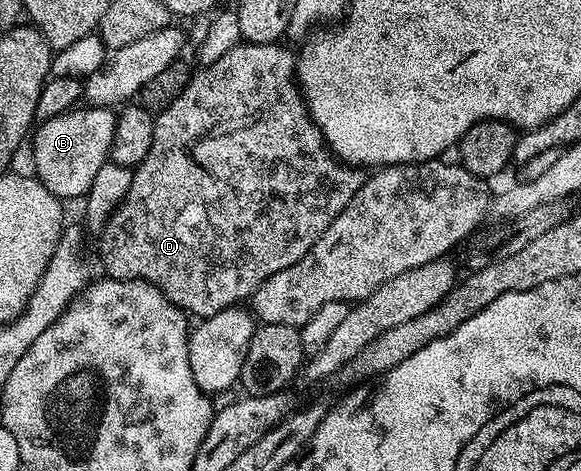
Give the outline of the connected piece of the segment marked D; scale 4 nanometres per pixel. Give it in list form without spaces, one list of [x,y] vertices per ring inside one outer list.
[[[242,42],[233,47],[214,63],[202,66],[202,71],[198,70],[192,76],[179,97],[156,116],[151,149],[147,149],[147,157],[143,157],[143,161],[133,171],[131,189],[99,231],[101,263],[105,266],[104,274],[108,278],[141,279],[144,283],[154,283],[182,311],[190,316],[197,315],[196,317],[206,319],[228,307],[244,304],[257,292],[259,285],[267,281],[267,277],[275,277],[275,273],[299,262],[306,253],[312,251],[319,237],[323,237],[327,225],[331,225],[331,221],[339,217],[351,197],[359,193],[359,189],[365,184],[366,172],[360,166],[342,163],[329,150],[321,130],[315,126],[309,115],[309,104],[295,78],[294,52],[292,55],[287,48],[281,46],[280,42]]]

